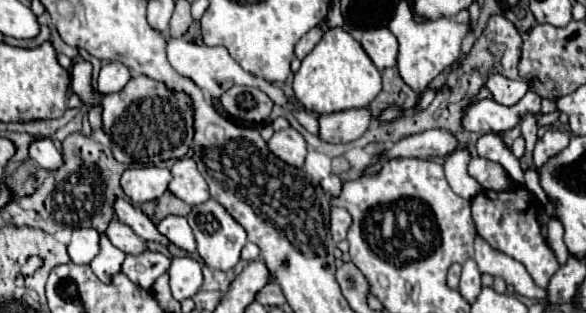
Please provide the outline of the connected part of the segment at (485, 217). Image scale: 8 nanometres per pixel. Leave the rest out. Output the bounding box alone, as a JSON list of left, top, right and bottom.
[472,189,560,287]

